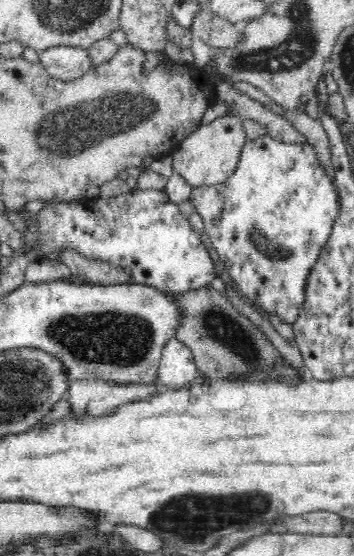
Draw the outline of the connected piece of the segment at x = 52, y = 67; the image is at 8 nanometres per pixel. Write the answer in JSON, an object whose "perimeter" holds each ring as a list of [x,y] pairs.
{"perimeter":[[[53,46],[39,52],[39,64],[54,80],[78,82],[94,65],[87,49],[80,47]]]}

